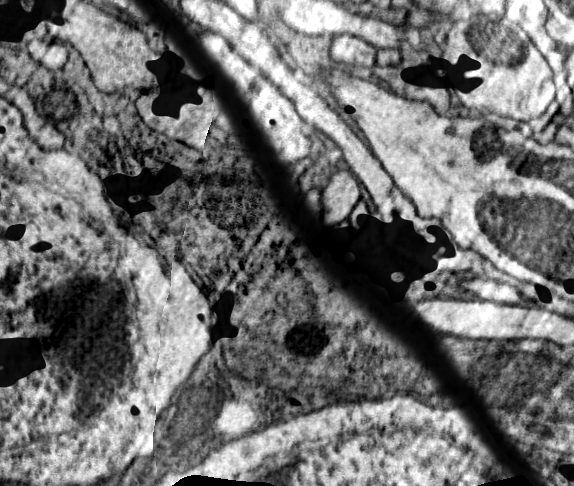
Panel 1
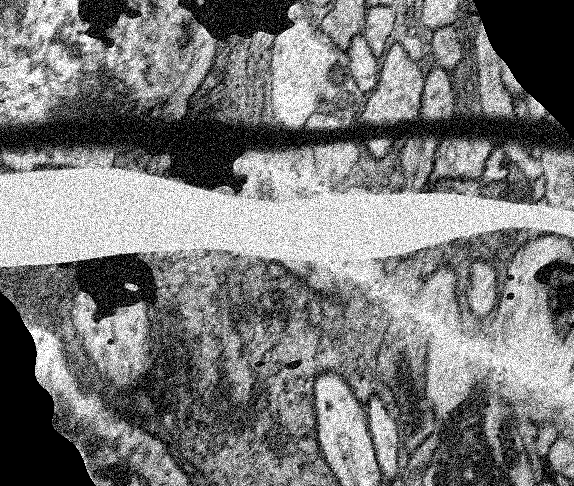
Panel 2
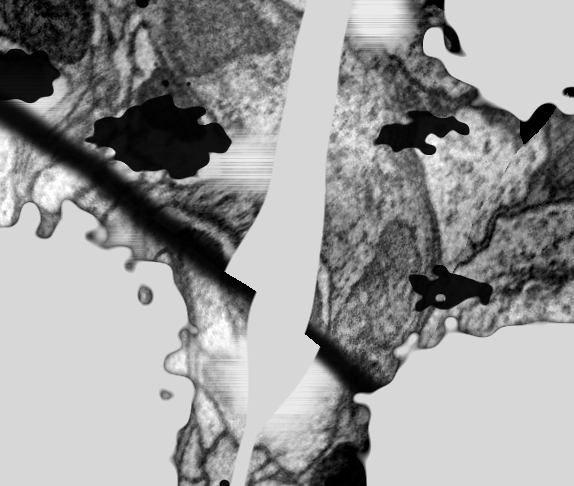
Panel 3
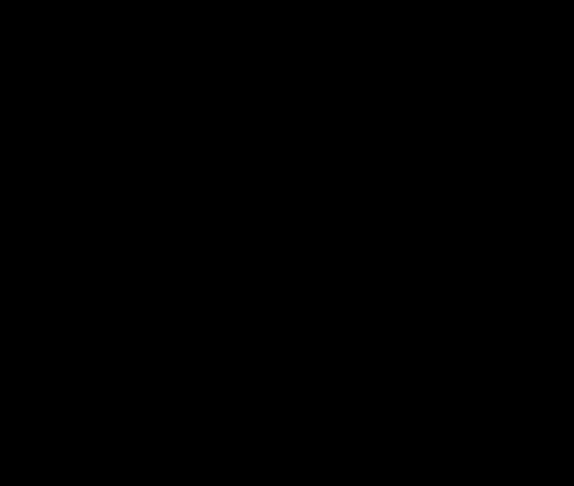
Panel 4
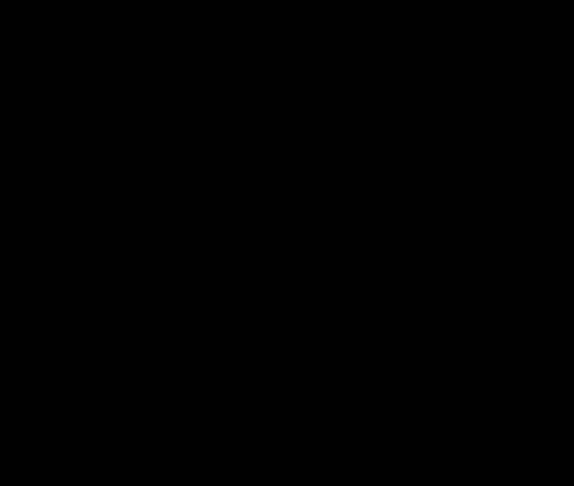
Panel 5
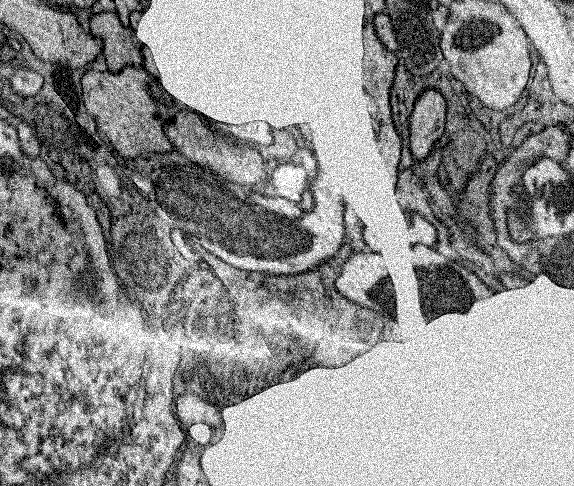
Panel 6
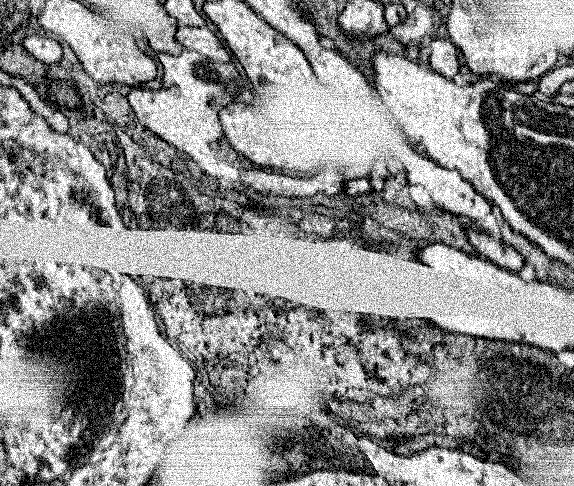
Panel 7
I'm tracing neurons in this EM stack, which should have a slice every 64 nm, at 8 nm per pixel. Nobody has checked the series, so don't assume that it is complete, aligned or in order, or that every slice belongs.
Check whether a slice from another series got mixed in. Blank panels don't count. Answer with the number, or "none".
none

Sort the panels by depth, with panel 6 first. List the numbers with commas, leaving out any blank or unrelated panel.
6, 3, 2, 7, 1

